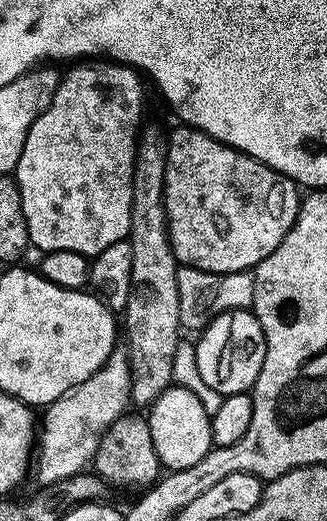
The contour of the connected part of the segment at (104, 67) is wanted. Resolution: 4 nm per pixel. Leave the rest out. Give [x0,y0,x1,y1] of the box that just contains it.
[16,63,146,259]

